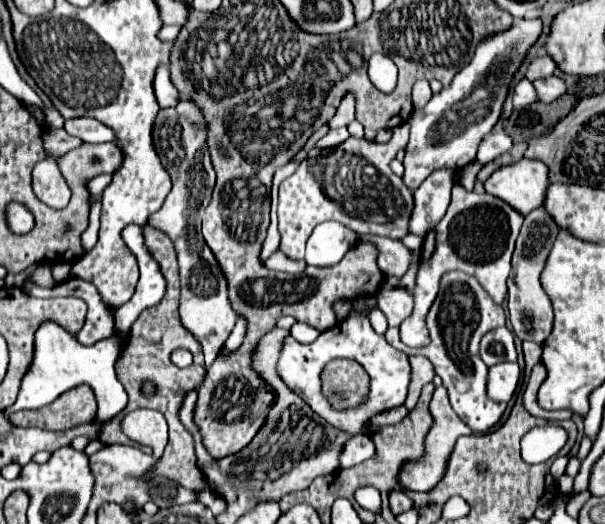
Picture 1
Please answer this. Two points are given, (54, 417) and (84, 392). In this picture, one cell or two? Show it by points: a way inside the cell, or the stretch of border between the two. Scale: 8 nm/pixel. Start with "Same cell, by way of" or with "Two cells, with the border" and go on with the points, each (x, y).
Same cell, by way of (71, 407)

